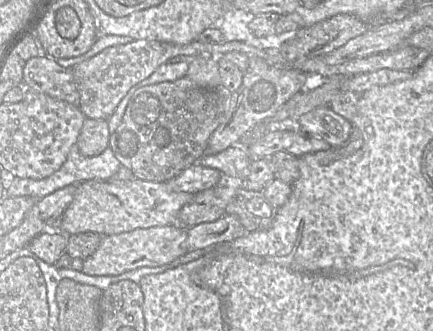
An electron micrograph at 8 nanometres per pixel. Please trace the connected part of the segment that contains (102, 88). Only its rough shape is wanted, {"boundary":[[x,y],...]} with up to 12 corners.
{"boundary":[[147,39],[108,47],[72,68],[79,108],[108,120],[127,92],[178,55],[210,43]]}

